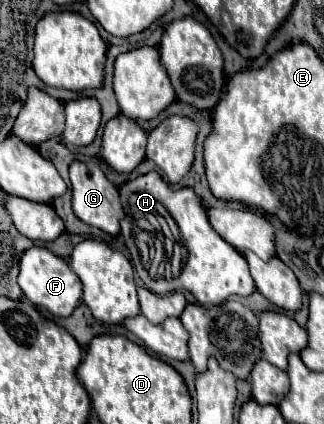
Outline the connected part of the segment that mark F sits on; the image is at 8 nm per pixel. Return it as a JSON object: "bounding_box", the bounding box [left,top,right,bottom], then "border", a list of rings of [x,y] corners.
{"bounding_box":[19,247,83,317],"border":[[[31,247],[21,257],[21,269],[19,269],[19,285],[23,295],[37,307],[45,307],[49,313],[57,317],[69,317],[73,309],[81,303],[83,283],[75,275],[75,271],[69,267],[69,263],[57,255],[53,255],[45,247]]]}

